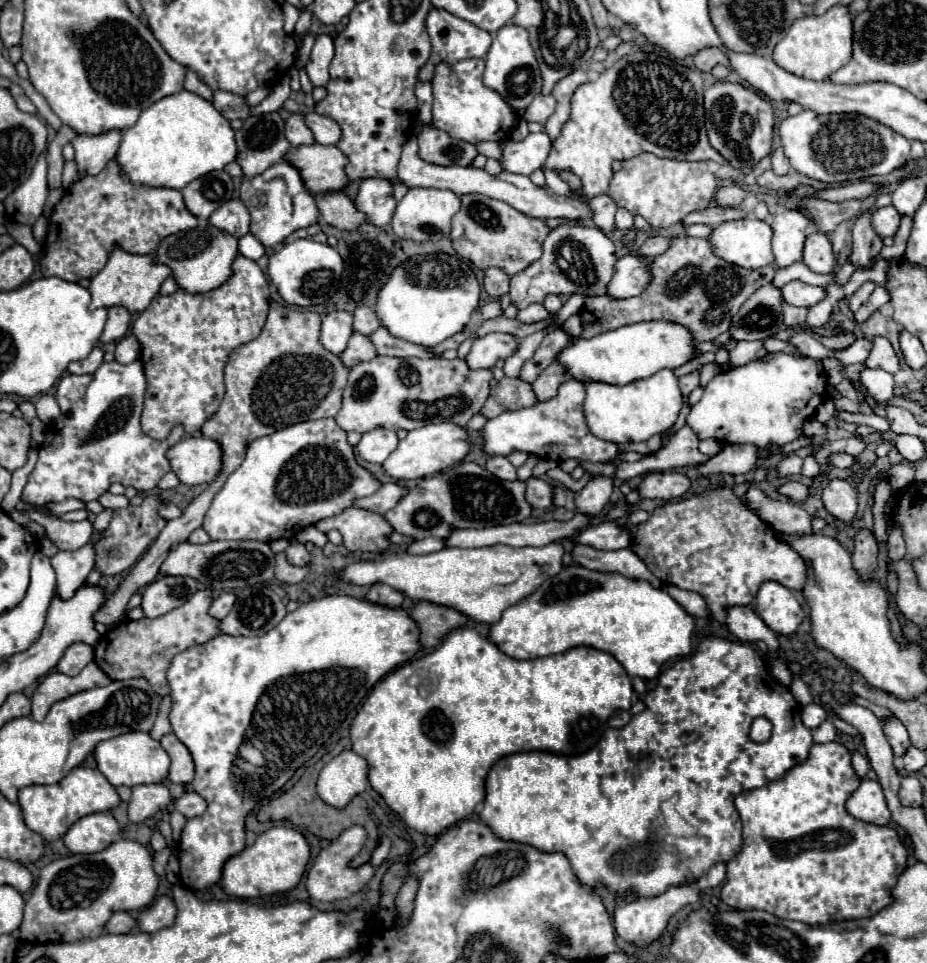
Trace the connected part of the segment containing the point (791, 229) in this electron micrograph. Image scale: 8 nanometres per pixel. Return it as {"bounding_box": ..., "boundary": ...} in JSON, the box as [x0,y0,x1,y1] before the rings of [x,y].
{"bounding_box":[770,210,808,268],"boundary":[[[782,210],[774,216],[770,224],[772,236],[772,252],[774,252],[774,266],[786,268],[794,262],[802,260],[802,248],[806,240],[808,218],[798,210]]]}

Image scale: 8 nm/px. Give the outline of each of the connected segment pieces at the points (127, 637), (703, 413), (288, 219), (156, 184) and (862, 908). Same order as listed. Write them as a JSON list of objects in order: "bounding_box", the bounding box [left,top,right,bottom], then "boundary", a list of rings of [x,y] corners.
[{"bounding_box":[96,590,220,696],"boundary":[[[200,590],[196,592],[188,602],[184,602],[180,608],[176,610],[170,610],[168,614],[160,616],[160,618],[140,618],[138,622],[136,620],[128,620],[128,622],[122,622],[118,624],[116,628],[112,628],[110,632],[106,632],[104,636],[100,636],[100,642],[96,646],[96,664],[112,678],[112,680],[128,680],[128,678],[146,678],[148,684],[152,686],[152,690],[158,694],[158,696],[166,696],[168,694],[168,682],[166,682],[166,670],[172,662],[172,658],[182,652],[182,650],[188,650],[192,648],[194,644],[204,644],[208,640],[212,640],[214,636],[220,634],[220,628],[218,628],[218,620],[212,618],[208,614],[208,606],[212,604],[212,592],[210,590]]]},{"bounding_box":[688,348,828,446],"boundary":[[[798,348],[794,350],[794,354],[774,352],[770,360],[752,360],[744,366],[714,376],[708,382],[702,400],[692,406],[688,414],[688,426],[696,432],[698,440],[714,438],[726,444],[756,444],[756,446],[768,446],[768,442],[772,442],[784,446],[786,442],[792,442],[802,434],[804,422],[814,418],[818,404],[822,404],[826,398],[828,398],[828,378],[824,374],[820,360],[804,356]]]},{"bounding_box":[240,160,318,248],"boundary":[[[286,160],[270,166],[264,174],[242,182],[240,200],[250,212],[250,234],[266,248],[282,244],[294,230],[312,226],[318,222],[318,210],[310,190],[304,186],[296,168]]]},{"bounding_box":[114,90,236,190],"boundary":[[[182,90],[142,110],[138,122],[122,132],[114,160],[134,186],[182,190],[188,182],[234,162],[236,152],[230,122],[210,102]]]},{"bounding_box":[720,742,906,924],"boundary":[[[838,742],[812,744],[806,762],[796,764],[780,780],[762,788],[744,790],[734,804],[742,820],[742,850],[726,862],[726,880],[720,898],[736,910],[766,910],[778,918],[804,924],[826,924],[830,920],[856,920],[876,914],[892,902],[890,884],[906,868],[906,848],[888,826],[876,826],[852,818],[844,802],[856,790],[860,778],[850,764],[850,752]]]}]

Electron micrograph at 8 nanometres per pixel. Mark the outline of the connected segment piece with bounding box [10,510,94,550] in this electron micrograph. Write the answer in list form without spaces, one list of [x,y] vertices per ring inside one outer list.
[[[22,510],[10,514],[16,523],[26,525],[34,521],[46,528],[46,538],[50,538],[60,550],[78,550],[88,544],[94,534],[94,528],[88,520],[82,522],[62,522],[60,518],[36,512],[36,510]]]

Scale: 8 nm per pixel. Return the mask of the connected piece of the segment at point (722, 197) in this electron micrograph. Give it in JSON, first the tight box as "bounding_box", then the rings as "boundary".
{"bounding_box":[716,184,746,208],"boundary":[[[730,184],[730,186],[722,186],[716,190],[716,204],[722,206],[722,208],[732,208],[732,206],[738,206],[742,200],[746,198],[746,190],[738,184]]]}

